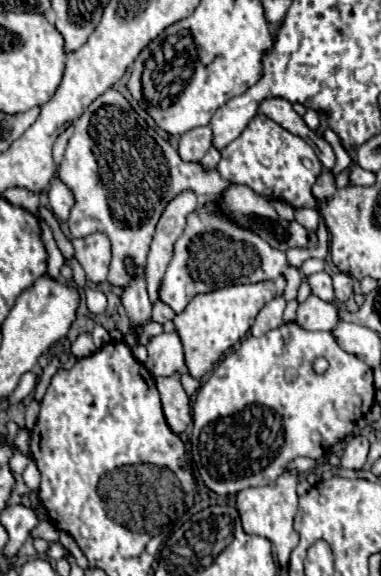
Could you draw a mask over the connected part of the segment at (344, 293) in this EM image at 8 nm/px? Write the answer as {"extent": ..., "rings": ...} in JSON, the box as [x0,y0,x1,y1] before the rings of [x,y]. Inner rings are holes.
{"extent":[334,273,352,303],"rings":[[[336,273],[334,277],[334,297],[336,301],[344,303],[352,297],[352,277],[346,273]]]}

